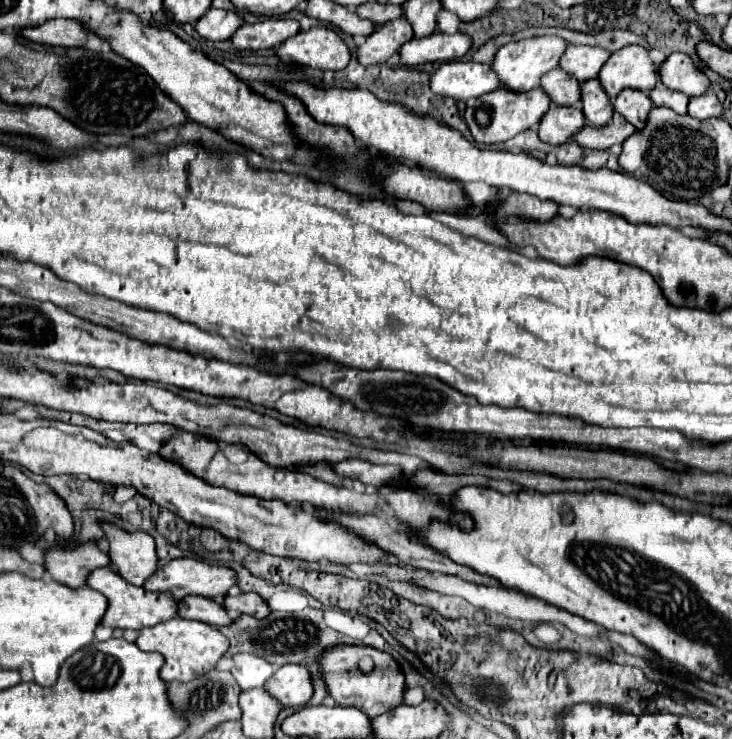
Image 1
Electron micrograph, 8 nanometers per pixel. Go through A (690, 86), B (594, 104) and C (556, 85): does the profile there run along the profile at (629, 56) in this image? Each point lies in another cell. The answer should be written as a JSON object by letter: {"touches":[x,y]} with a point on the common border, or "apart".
{"A":{"touches":[658,74]},"B":{"touches":[603,89]},"C":"apart"}

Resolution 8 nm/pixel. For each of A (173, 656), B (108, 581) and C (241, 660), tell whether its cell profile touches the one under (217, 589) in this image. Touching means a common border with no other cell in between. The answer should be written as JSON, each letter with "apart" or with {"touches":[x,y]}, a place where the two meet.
{"A":"apart","B":{"touches":[161,591]},"C":"apart"}

